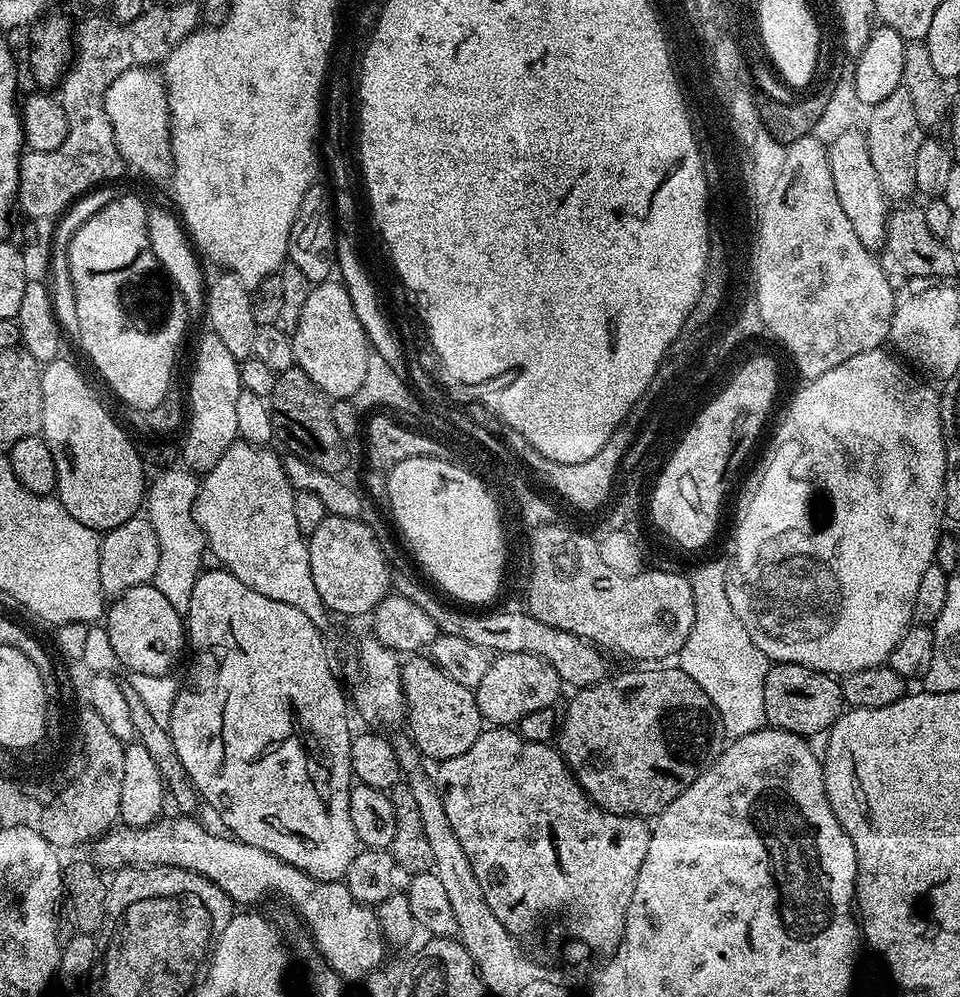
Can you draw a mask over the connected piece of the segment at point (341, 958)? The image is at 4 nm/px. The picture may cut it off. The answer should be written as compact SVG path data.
M173 814L161 815L160 819L145 828L130 828L113 826L91 845L92 856L104 868L119 870L122 868L181 868L190 870L221 888L236 906L256 906L259 900L267 896L277 896L285 900L298 915L304 919L312 940L316 943L315 951L338 973L345 981L363 981L368 973L376 970L385 963L384 951L386 945L384 935L380 933L380 920L375 911L367 904L358 903L350 894L350 890L338 880L319 880L294 866L290 862L282 862L274 854L266 850L258 850L258 846L250 846L246 842L233 838L231 835L219 836L216 832L207 832L198 819L191 815Z

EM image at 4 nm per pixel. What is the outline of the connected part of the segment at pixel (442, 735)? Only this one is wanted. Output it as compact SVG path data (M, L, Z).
M409 655L401 663L400 681L404 687L406 728L422 757L433 762L458 758L485 731L486 721L478 710L475 691L454 682L427 655Z

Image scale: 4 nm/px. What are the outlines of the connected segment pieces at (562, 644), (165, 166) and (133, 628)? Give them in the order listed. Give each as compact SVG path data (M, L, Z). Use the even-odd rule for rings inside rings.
M397 575L394 580L394 588L399 595L410 598L414 606L418 606L425 614L430 614L434 618L437 629L443 634L454 634L454 638L466 638L466 642L474 642L474 646L482 646L490 654L534 654L534 658L542 658L560 675L561 681L565 685L573 684L573 689L588 688L591 684L596 684L605 676L609 675L610 668L604 659L605 653L594 644L589 644L587 640L578 638L566 630L558 630L554 626L546 626L538 618L534 618L531 612L521 610L521 612L488 612L484 610L461 610L459 607L447 608L440 600L435 600L426 589L420 584L415 584L408 576Z
M155 67L131 68L126 74L118 74L104 95L104 109L114 130L114 142L125 165L152 180L167 181L172 175L172 139L168 121L168 92L164 89L163 75Z
M151 582L142 586L134 586L121 596L115 597L107 605L106 621L108 620L108 636L106 642L114 650L117 661L128 667L129 673L137 672L147 676L166 676L173 671L172 667L180 660L180 651L186 648L186 624L182 613L170 606L160 588L155 588Z

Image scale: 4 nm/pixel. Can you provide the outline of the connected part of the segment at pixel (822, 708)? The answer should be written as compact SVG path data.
M773 663L766 674L764 709L768 724L805 738L827 733L832 723L845 711L844 696L840 693L840 680L801 664Z

